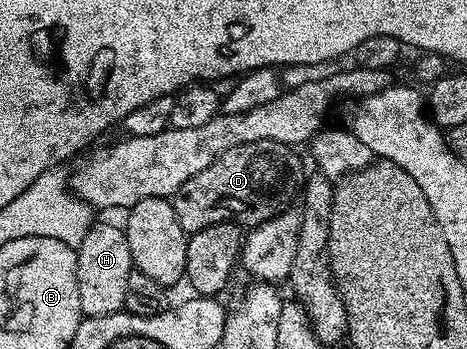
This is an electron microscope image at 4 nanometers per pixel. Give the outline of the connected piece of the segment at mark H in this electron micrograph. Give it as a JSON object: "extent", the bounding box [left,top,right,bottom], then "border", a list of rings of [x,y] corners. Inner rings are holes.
{"extent":[75,222,133,316],"border":[[[96,222],[89,229],[89,233],[85,233],[75,256],[77,257],[77,293],[81,297],[81,309],[84,316],[104,315],[105,313],[117,313],[123,310],[125,285],[129,281],[129,273],[133,270],[126,230],[122,226],[114,227],[111,223]]]}

